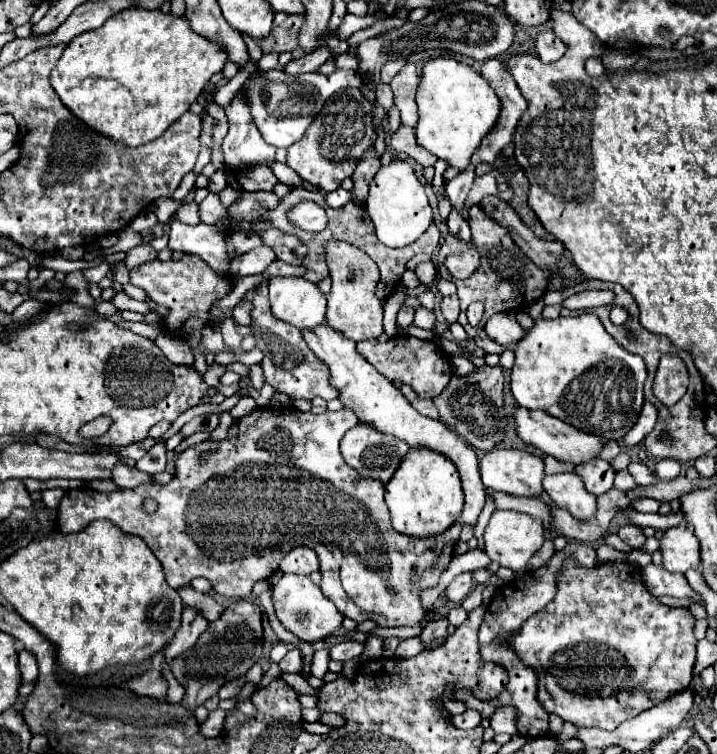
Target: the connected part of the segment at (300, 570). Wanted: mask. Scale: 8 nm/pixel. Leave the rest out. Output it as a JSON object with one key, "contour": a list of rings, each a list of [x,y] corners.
{"contour":[[[298,546],[294,550],[290,550],[282,564],[280,564],[282,572],[290,572],[290,574],[312,574],[318,570],[318,558],[316,552],[308,546]]]}

